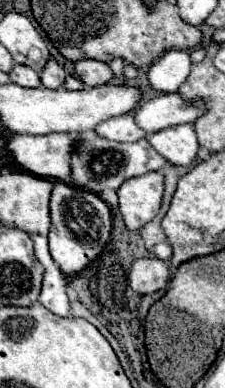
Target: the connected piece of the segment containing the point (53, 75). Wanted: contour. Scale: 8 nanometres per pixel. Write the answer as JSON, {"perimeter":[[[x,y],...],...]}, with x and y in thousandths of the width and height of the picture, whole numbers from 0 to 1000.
{"perimeter":[[[218,152],[191,188],[182,188],[182,214],[209,229],[262,229],[289,214],[289,183],[253,168],[244,152]]]}

